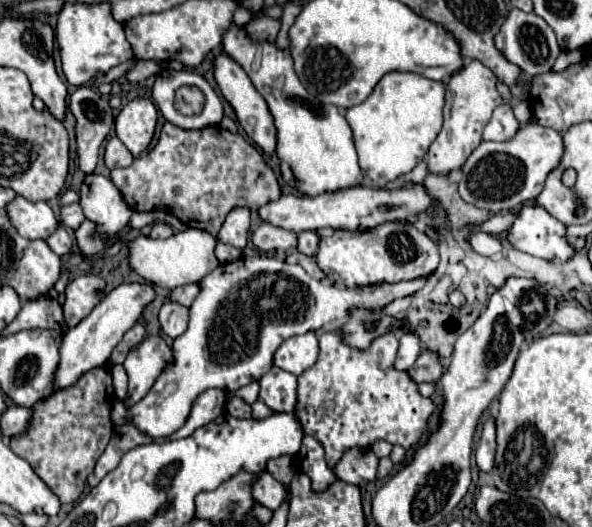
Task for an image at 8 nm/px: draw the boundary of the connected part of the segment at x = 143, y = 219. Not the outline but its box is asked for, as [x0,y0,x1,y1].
[129,212,187,230]

